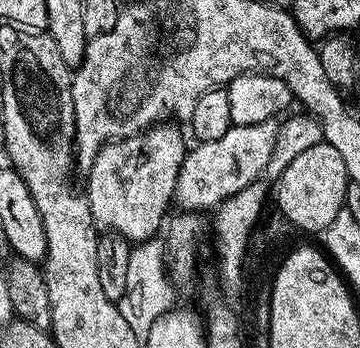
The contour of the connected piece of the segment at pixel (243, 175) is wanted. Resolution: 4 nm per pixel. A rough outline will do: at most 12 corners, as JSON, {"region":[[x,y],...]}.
{"region":[[275,120],[233,125],[193,144],[175,204],[212,211],[255,184],[274,151]]}

